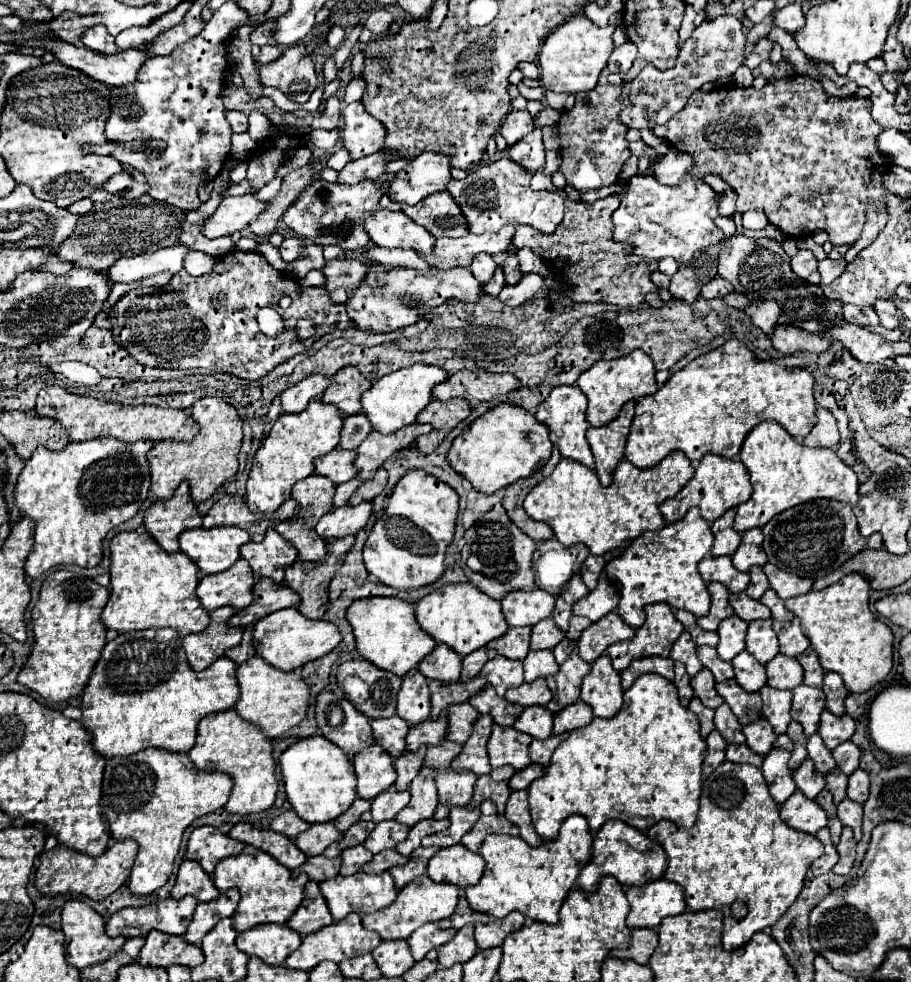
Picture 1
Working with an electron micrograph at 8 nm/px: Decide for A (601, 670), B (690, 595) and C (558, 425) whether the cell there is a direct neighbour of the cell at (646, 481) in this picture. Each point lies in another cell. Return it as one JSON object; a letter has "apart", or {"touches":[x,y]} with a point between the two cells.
{"A":"apart","B":{"touches":[642,534]},"C":{"touches":[579,463]}}

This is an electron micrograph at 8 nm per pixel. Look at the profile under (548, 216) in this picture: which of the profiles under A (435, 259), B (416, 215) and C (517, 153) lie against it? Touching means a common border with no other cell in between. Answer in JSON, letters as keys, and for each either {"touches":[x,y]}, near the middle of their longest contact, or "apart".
{"A":{"touches":[493,231]},"B":{"touches":[459,208]},"C":{"touches":[521,165]}}

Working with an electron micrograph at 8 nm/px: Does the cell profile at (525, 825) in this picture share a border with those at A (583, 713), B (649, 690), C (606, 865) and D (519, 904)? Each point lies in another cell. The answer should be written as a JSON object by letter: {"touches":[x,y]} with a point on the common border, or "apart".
{"A":"apart","B":{"touches":[531,818]},"C":"apart","D":{"touches":[530,844]}}

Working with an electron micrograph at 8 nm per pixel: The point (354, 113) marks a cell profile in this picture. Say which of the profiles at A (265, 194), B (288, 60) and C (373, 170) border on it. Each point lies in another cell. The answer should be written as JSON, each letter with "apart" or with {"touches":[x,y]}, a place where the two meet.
{"A":"apart","B":"apart","C":{"touches":[365,156]}}

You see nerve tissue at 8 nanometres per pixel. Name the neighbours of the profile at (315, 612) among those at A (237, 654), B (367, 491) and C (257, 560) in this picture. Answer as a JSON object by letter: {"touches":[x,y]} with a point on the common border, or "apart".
{"A":"apart","B":"apart","C":{"touches":[286,568]}}

